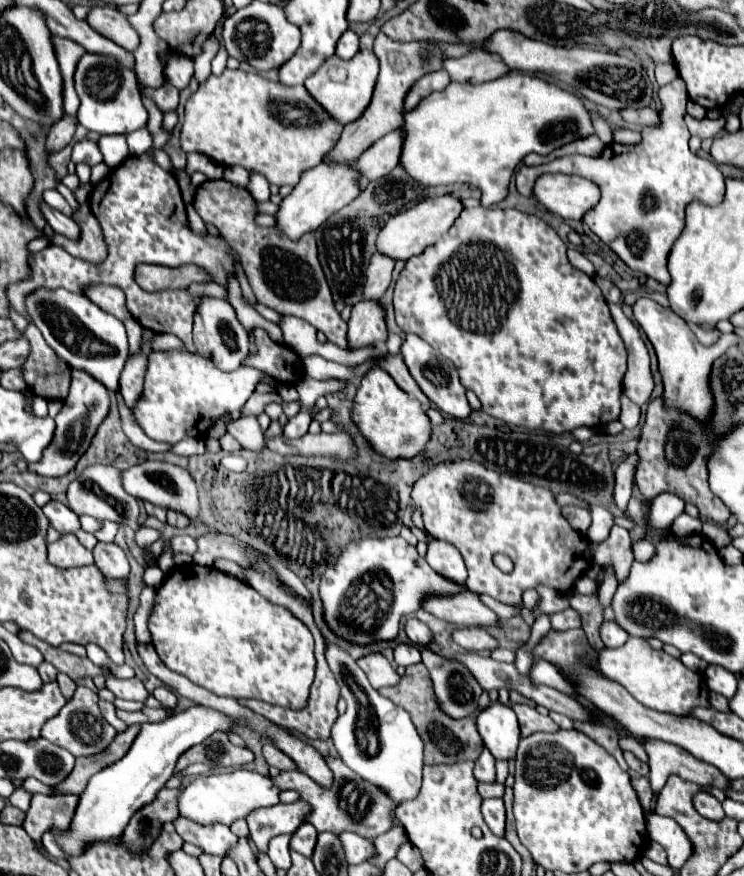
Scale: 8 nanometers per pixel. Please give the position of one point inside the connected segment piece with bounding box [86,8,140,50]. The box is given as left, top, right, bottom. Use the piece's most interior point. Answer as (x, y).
(109, 22)

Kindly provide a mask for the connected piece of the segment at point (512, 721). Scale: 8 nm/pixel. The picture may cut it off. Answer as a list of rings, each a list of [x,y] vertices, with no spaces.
[[[492,702],[476,716],[476,726],[484,740],[484,746],[492,752],[494,758],[510,760],[512,756],[516,756],[520,728],[510,706],[502,702]]]

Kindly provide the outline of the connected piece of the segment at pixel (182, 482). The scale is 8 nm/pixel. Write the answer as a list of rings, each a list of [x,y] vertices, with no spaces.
[[[144,460],[144,462],[124,470],[120,480],[122,480],[122,488],[128,494],[132,494],[132,496],[136,496],[140,500],[148,500],[154,506],[180,512],[190,522],[200,520],[200,494],[198,494],[198,486],[196,486],[196,480],[192,478],[192,474],[186,468],[180,468],[180,466],[170,464],[170,462],[160,462],[160,460]]]

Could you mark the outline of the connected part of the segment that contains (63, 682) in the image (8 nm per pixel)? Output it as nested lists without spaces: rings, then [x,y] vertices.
[[[58,674],[58,684],[60,684],[60,692],[62,692],[62,696],[64,696],[66,700],[70,700],[72,694],[74,694],[74,690],[76,690],[74,680],[72,680],[70,676],[66,676],[66,674]]]

